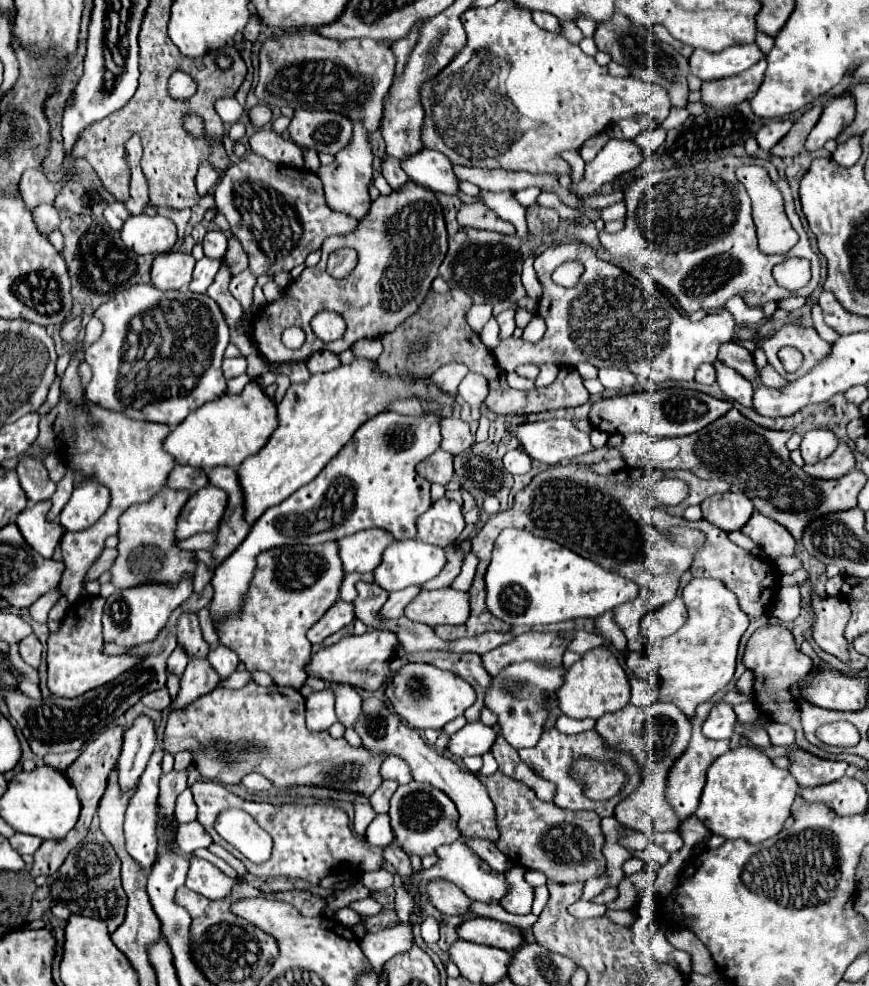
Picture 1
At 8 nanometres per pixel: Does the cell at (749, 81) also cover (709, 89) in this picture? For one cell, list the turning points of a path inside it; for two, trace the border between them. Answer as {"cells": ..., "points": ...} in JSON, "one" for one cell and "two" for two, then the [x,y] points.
{"cells":"one","points":[[739,95]]}

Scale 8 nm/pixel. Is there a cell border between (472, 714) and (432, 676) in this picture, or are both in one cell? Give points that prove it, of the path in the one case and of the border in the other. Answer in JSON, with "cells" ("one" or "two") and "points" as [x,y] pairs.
{"cells":"two","points":[[473,688],[476,693],[476,701],[474,705],[471,705],[471,707],[469,707],[464,712],[464,716]]}

